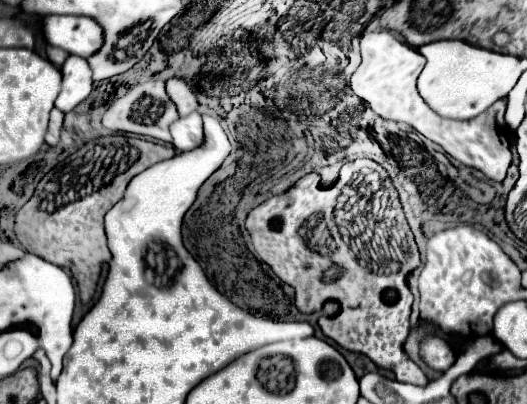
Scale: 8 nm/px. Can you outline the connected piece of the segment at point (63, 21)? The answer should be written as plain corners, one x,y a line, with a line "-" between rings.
45,16
43,34
49,44
77,56
93,56
101,48
105,30
89,16

